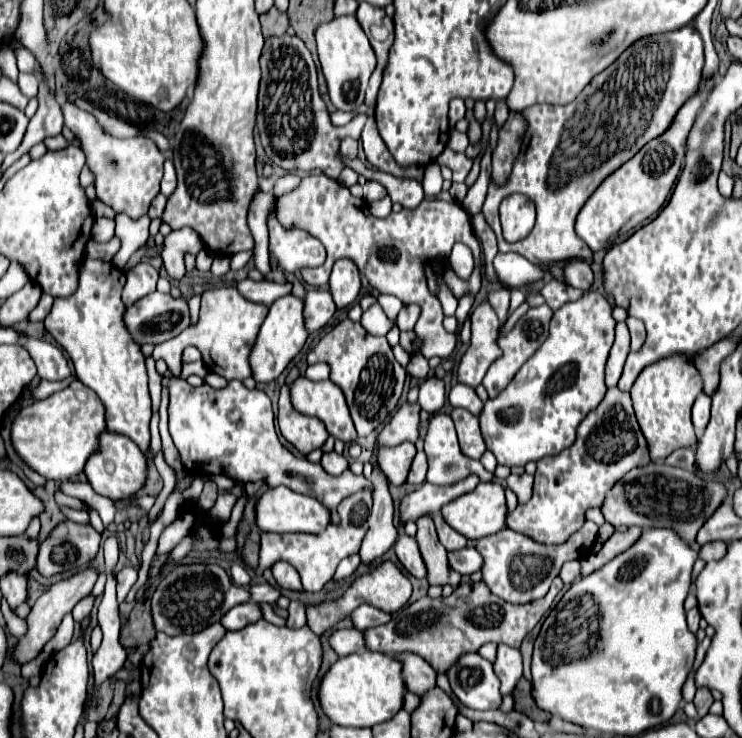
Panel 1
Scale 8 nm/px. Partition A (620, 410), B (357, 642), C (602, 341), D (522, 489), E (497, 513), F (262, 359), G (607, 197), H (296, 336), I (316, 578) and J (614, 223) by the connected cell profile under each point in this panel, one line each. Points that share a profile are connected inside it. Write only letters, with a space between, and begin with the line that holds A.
A
B
C
D
E
F H
G J
I

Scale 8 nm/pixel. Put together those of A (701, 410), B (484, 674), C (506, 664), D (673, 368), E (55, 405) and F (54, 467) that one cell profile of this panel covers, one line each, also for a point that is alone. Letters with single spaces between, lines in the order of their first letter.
A
B
C
D
E F

